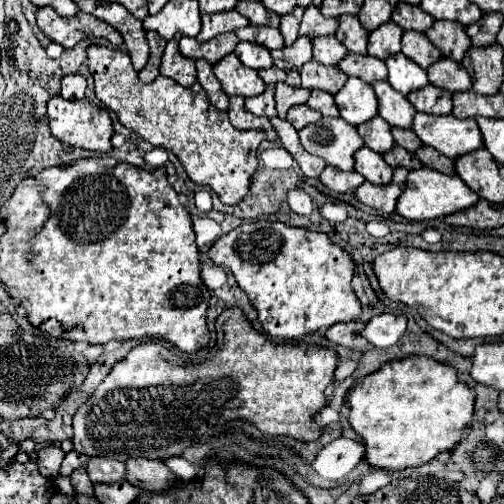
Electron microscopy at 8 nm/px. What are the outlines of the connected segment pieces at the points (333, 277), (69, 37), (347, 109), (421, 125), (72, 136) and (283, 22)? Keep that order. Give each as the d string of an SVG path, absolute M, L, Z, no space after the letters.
M258 220L222 236L208 252L216 266L228 268L258 310L262 328L274 338L302 338L336 322L360 318L360 300L352 290L354 260L328 234Z
M44 6L44 8L38 8L36 22L38 22L38 28L52 42L62 44L64 48L72 48L72 46L76 46L80 40L84 40L88 36L106 38L110 44L114 44L118 48L124 44L118 30L114 30L104 20L98 20L96 16L86 14L86 12L78 12L72 18L64 18L64 16L58 16L54 8Z
M348 78L348 82L334 94L340 116L352 126L364 124L376 116L376 94L370 84L358 78Z
M418 112L412 120L412 130L418 134L422 144L436 148L440 154L452 160L484 146L474 118L458 120L452 114L434 116Z
M54 96L48 102L48 118L50 118L52 134L60 142L76 146L76 148L96 150L96 152L110 152L112 150L112 144L110 144L110 138L114 134L112 120L110 120L108 112L104 108L94 106L86 98L82 98L82 100L66 100L62 96Z
M296 6L290 14L284 14L280 18L280 32L282 32L284 40L286 40L286 46L294 44L294 40L298 38L298 26L300 26L302 14L304 14L304 8Z

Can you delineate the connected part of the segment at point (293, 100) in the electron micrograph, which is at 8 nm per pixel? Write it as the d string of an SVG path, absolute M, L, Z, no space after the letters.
M278 82L276 84L276 110L278 110L278 116L280 118L286 118L286 112L296 106L296 104L306 104L308 98L310 98L310 92L308 88L294 88L294 86L288 86L286 82Z

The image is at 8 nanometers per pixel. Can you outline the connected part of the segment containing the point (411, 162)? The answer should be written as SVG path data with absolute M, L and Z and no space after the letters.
M394 144L392 150L384 152L384 160L386 160L392 168L402 166L402 168L406 168L406 170L416 170L416 168L422 166L422 162L418 160L418 156L416 156L414 152L410 152L410 150L406 150L406 148L400 148L398 144Z

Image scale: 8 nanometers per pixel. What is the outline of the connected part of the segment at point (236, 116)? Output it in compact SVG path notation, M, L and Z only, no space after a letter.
M242 96L230 98L228 116L230 116L230 122L232 122L234 128L240 128L240 130L262 130L270 142L278 140L278 134L276 134L274 126L270 124L270 120L266 120L262 116L254 116L254 114L244 110L244 98Z

